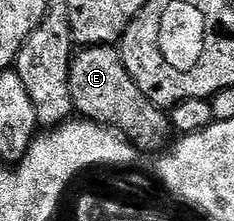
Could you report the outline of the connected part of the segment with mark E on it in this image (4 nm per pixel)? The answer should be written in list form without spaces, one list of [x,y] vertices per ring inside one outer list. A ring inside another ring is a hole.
[[[116,45],[78,49],[69,69],[69,83],[74,111],[82,119],[97,122],[101,126],[116,127],[142,151],[151,149],[156,138],[165,138],[171,134],[170,115],[162,107],[149,101],[147,96],[143,96],[143,92],[139,92]]]

